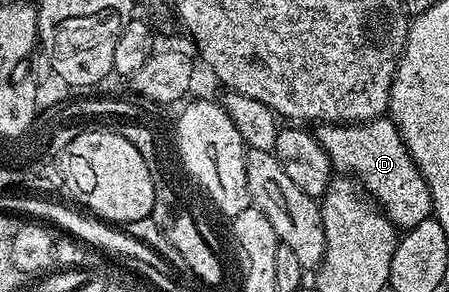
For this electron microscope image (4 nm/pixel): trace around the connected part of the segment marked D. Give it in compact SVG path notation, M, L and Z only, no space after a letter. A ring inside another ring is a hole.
M381 116L355 124L324 124L315 135L328 153L333 171L355 178L363 193L375 201L393 226L405 231L433 217L430 188L418 172L391 117Z

